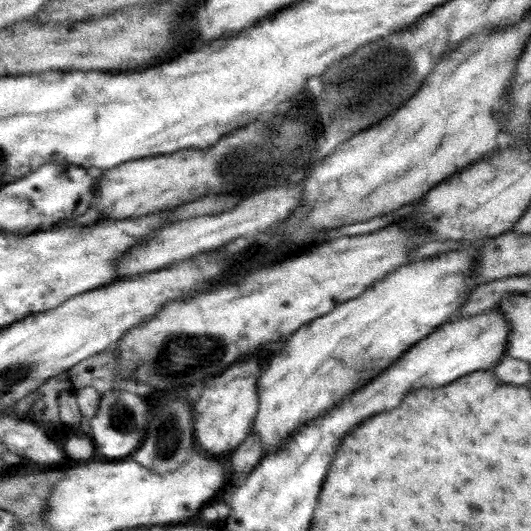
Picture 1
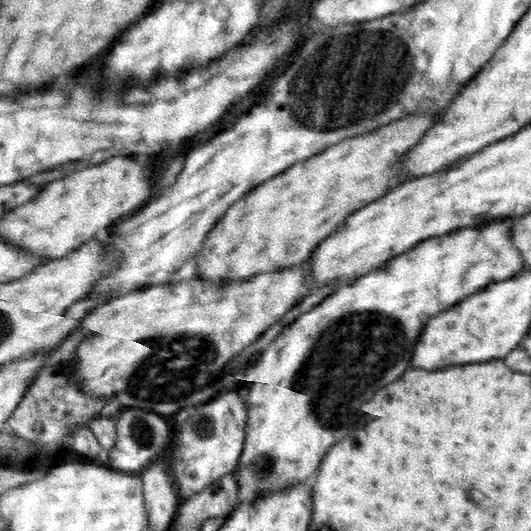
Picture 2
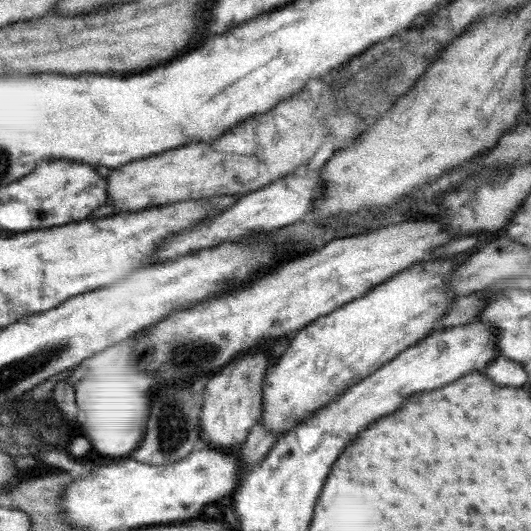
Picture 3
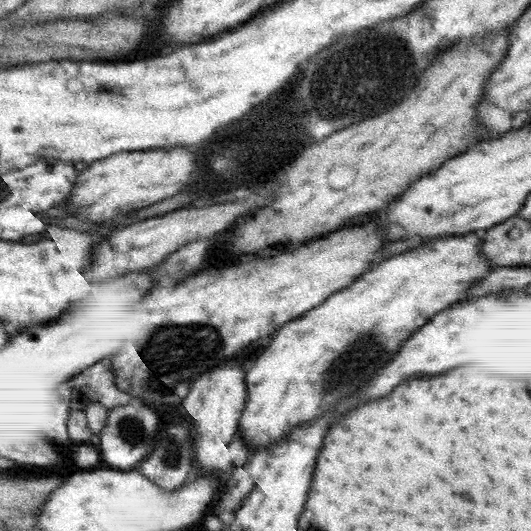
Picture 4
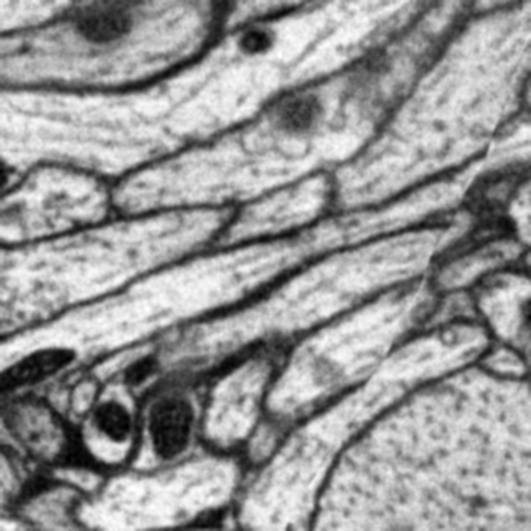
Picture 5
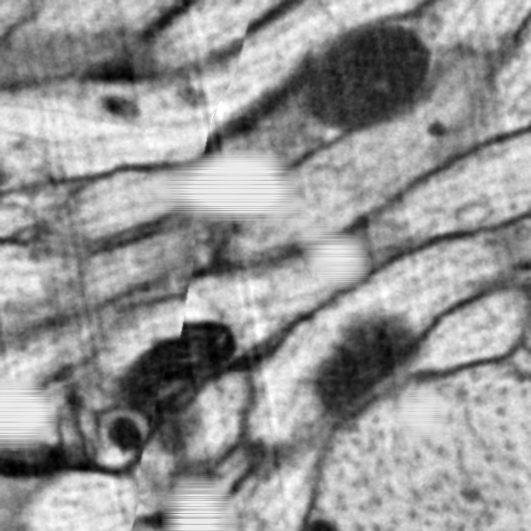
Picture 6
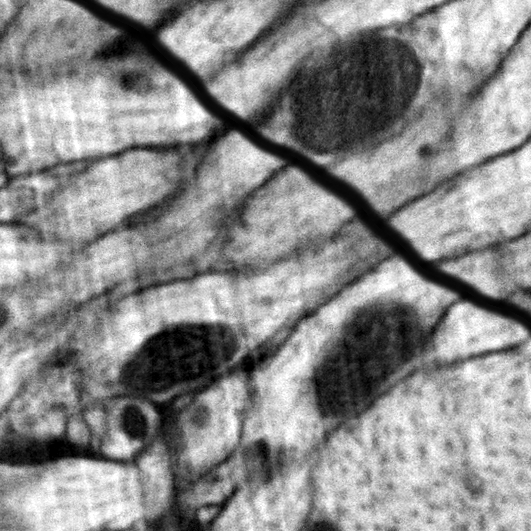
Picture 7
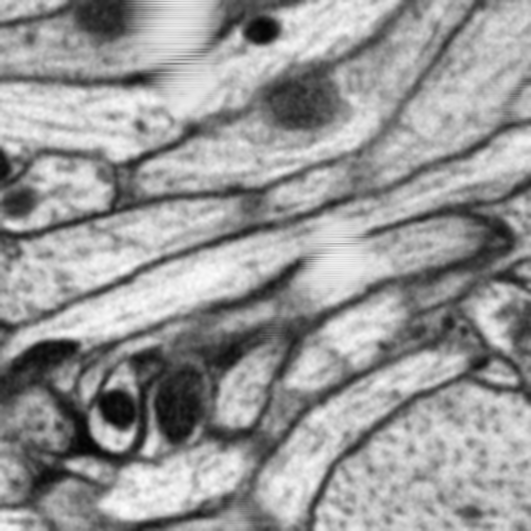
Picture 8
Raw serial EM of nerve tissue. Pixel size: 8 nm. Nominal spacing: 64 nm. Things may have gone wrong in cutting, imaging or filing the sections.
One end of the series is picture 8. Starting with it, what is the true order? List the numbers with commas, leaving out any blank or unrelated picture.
8, 5, 3, 1, 4, 6, 7, 2

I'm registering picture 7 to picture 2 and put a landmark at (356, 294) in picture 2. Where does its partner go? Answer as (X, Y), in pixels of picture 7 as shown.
(378, 281)

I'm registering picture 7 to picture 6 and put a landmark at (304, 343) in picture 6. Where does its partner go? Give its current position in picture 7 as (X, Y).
(308, 342)

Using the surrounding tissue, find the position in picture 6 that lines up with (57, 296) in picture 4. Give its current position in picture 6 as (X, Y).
(48, 296)

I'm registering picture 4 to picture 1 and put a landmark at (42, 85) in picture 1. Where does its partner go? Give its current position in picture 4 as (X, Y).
(35, 77)

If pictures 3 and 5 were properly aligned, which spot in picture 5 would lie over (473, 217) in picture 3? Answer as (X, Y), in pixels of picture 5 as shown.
(478, 207)

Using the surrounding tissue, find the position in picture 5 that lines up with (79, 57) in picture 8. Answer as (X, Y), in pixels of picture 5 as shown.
(74, 67)

